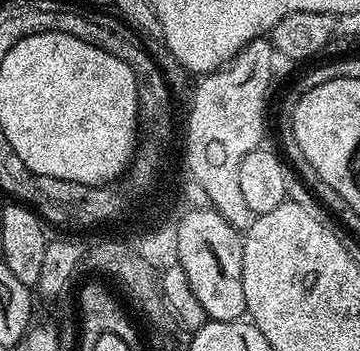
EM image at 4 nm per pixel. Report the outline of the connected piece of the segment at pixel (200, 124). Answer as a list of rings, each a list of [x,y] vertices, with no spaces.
[[[268,38],[252,39],[224,67],[202,74],[201,84],[193,91],[189,124],[185,127],[185,163],[189,166],[188,174],[203,185],[204,192],[210,197],[212,210],[218,211],[239,233],[249,228],[255,218],[253,211],[247,209],[247,201],[239,185],[239,165],[243,162],[243,157],[247,157],[247,153],[262,146],[261,138],[265,135],[265,98],[273,83],[273,57],[275,58],[275,50]]]

